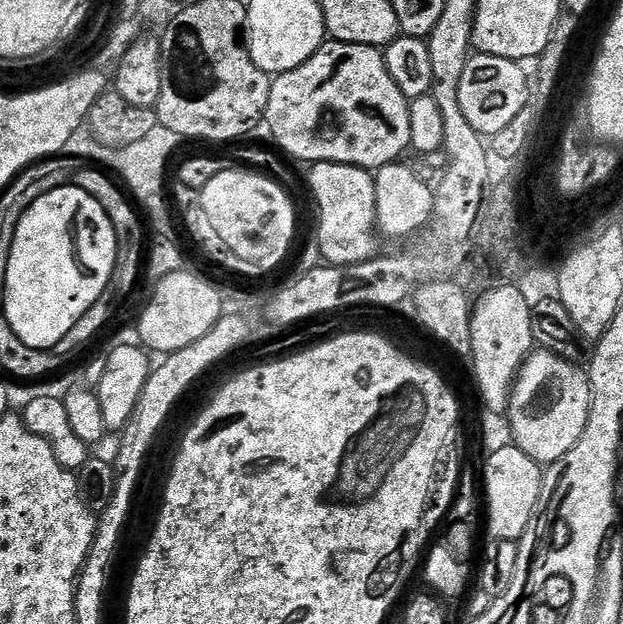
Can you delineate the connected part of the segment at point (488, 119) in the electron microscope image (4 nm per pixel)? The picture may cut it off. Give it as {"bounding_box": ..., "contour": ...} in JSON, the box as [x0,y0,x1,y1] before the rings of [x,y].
{"bounding_box":[457,53,529,135],"contour":[[[488,53],[468,56],[457,99],[465,119],[480,135],[490,135],[509,127],[528,108],[529,77],[523,74],[524,66],[518,61],[501,59]]]}

